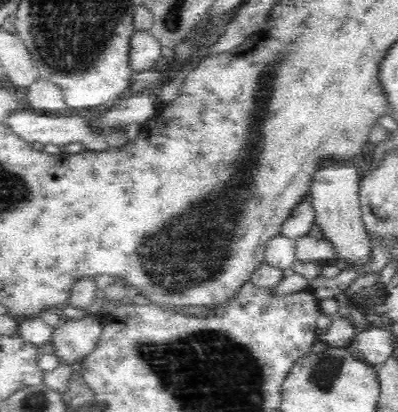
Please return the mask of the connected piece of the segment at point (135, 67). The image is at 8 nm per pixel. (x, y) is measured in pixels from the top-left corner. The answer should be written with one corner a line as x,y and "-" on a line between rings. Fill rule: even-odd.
151,32
135,33
129,46
128,65
131,76
151,70
160,56
161,45
151,37

